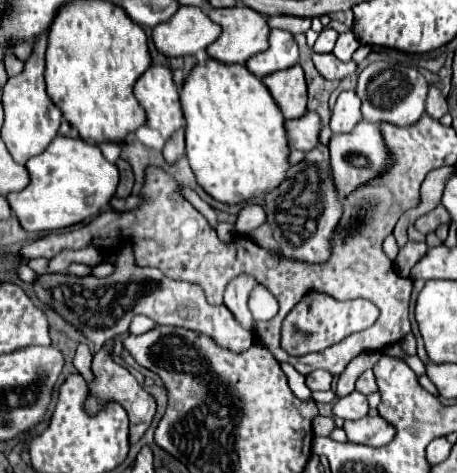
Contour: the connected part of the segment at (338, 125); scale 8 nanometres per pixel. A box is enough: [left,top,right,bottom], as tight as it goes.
[331,91,361,133]

